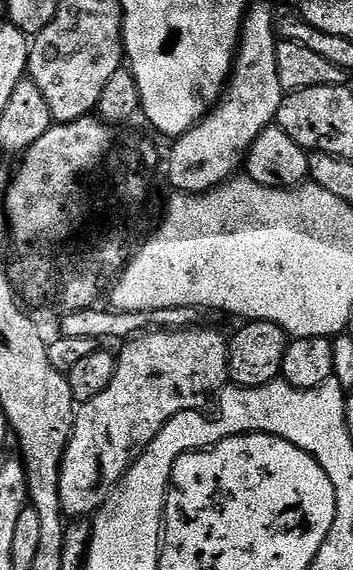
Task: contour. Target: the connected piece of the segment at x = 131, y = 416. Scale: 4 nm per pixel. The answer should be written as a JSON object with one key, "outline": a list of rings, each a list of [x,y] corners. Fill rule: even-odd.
{"outline":[[[195,327],[193,329],[155,329],[147,331],[133,339],[127,340],[121,346],[122,353],[117,354],[118,366],[116,367],[116,375],[112,375],[112,383],[108,383],[108,387],[104,387],[104,391],[100,391],[100,395],[96,395],[96,399],[81,402],[80,408],[77,410],[74,418],[74,430],[70,436],[70,442],[66,448],[66,454],[62,460],[62,470],[60,471],[60,503],[62,504],[63,514],[70,519],[86,519],[101,509],[102,504],[110,497],[118,482],[125,475],[126,470],[134,464],[135,457],[144,452],[152,443],[152,439],[156,439],[156,435],[168,424],[171,419],[181,413],[198,411],[203,408],[202,404],[206,401],[206,396],[217,394],[219,390],[227,384],[228,381],[228,341],[224,336],[221,337],[214,329],[202,329],[203,327]]]}

